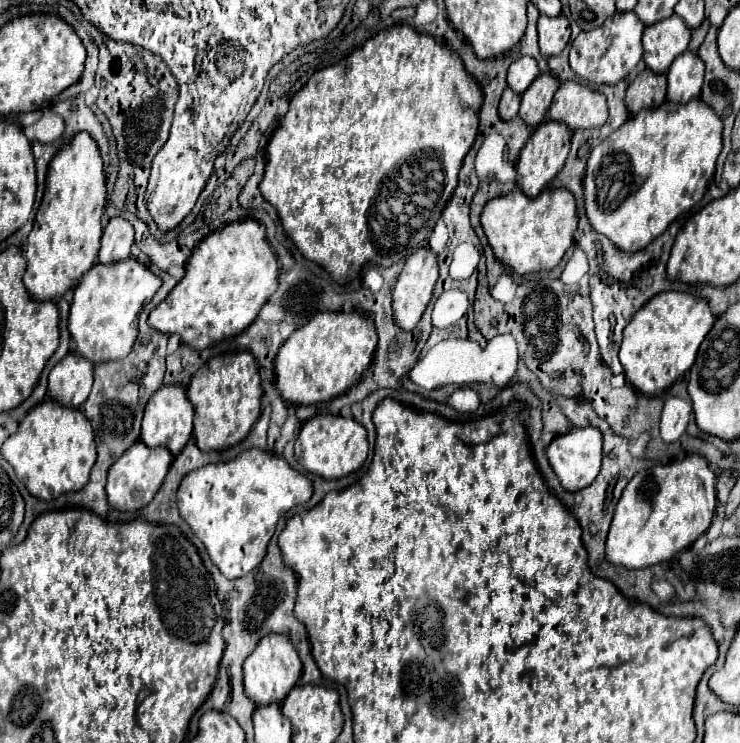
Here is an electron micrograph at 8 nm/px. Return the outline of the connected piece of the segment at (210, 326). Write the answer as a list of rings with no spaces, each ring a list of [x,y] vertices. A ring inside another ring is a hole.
[[[246,218],[232,224],[226,224],[222,230],[206,236],[192,252],[186,264],[186,276],[174,286],[174,290],[150,312],[148,324],[160,330],[162,334],[178,334],[182,344],[188,344],[196,350],[210,348],[214,342],[222,338],[236,336],[246,330],[258,316],[262,304],[276,292],[278,288],[278,260],[266,240],[266,228],[262,222]]]

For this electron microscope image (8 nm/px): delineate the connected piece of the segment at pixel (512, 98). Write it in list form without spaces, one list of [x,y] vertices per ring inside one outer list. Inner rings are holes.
[[[506,88],[502,98],[500,98],[500,116],[502,120],[512,120],[518,116],[518,110],[520,110],[520,94],[516,94],[512,88]]]

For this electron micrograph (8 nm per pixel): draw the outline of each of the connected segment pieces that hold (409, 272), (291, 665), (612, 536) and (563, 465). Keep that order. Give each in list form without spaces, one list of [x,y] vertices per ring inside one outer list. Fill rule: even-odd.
[[[424,246],[408,256],[404,270],[392,290],[394,318],[400,328],[412,330],[422,318],[434,284],[438,280],[438,258],[430,246]]]
[[[270,632],[268,636],[264,636],[256,644],[254,652],[244,660],[246,694],[258,706],[270,704],[270,702],[282,702],[286,694],[292,690],[292,686],[296,684],[296,680],[300,678],[300,674],[302,674],[302,664],[296,648],[292,646],[290,640],[286,640],[286,636],[278,636],[276,632]]]
[[[690,454],[684,460],[642,470],[626,484],[622,498],[616,504],[606,540],[606,556],[612,564],[630,570],[670,560],[676,552],[692,546],[694,540],[708,530],[714,508],[716,474],[700,454]]]
[[[572,428],[568,434],[556,436],[548,450],[548,460],[552,470],[556,472],[560,484],[568,490],[568,492],[578,492],[586,486],[590,486],[594,482],[594,478],[600,472],[600,464],[602,464],[602,434],[598,428]]]

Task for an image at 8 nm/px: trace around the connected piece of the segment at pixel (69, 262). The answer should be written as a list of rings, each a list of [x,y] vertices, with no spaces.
[[[78,132],[58,154],[52,158],[46,176],[46,192],[42,204],[38,208],[34,228],[28,236],[28,248],[24,258],[28,260],[28,268],[24,274],[24,286],[36,300],[56,300],[68,288],[76,286],[80,276],[92,268],[98,256],[100,238],[102,238],[102,214],[106,204],[106,176],[104,176],[104,160],[96,140],[88,132]]]

